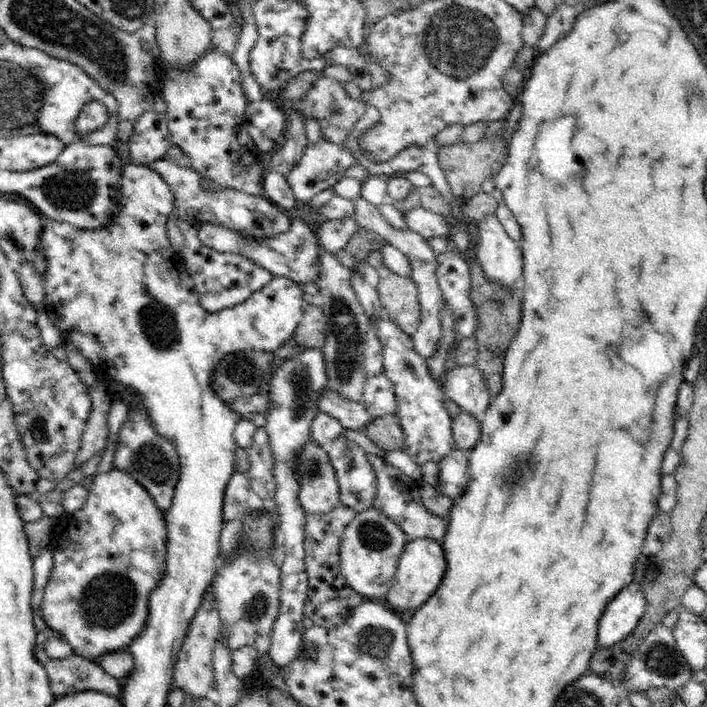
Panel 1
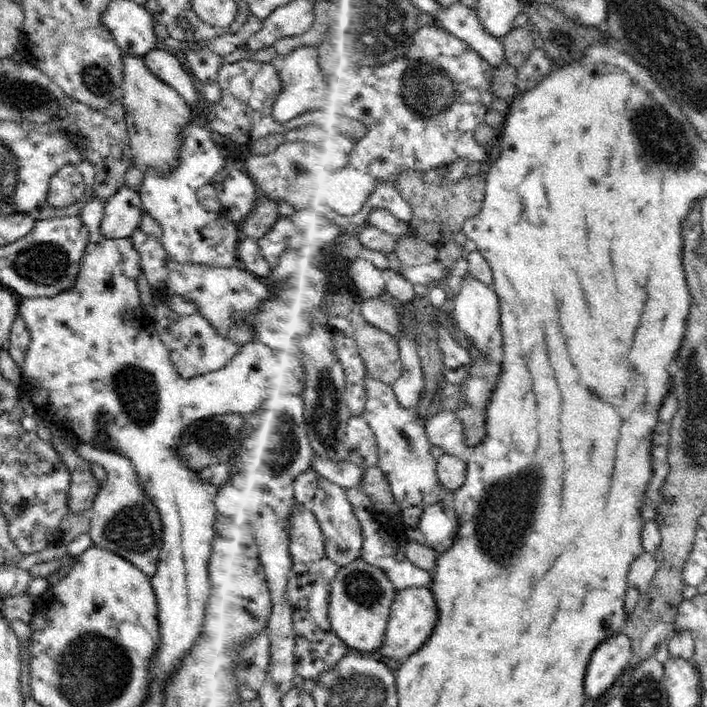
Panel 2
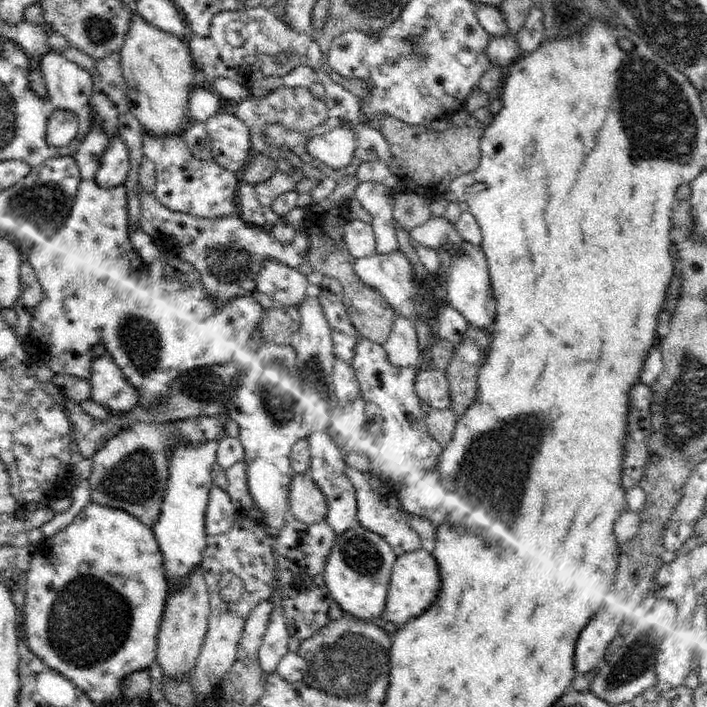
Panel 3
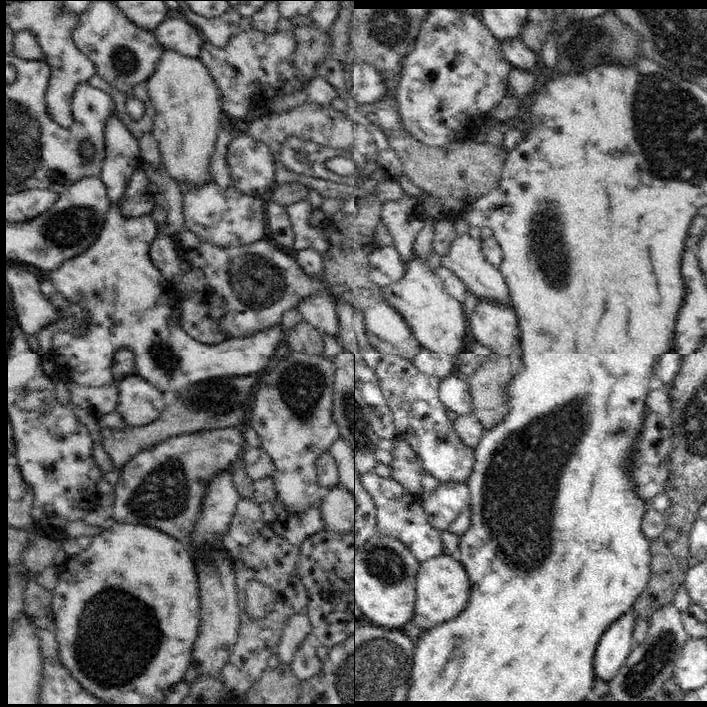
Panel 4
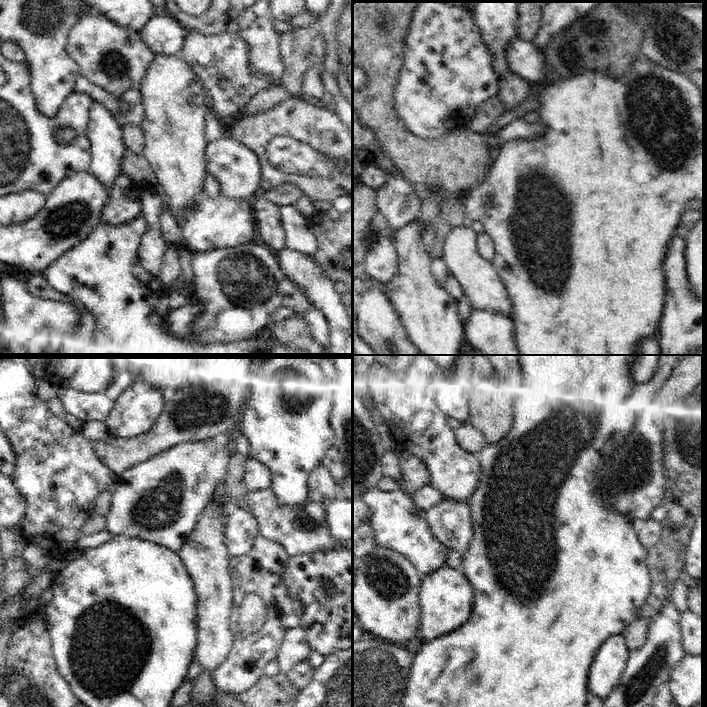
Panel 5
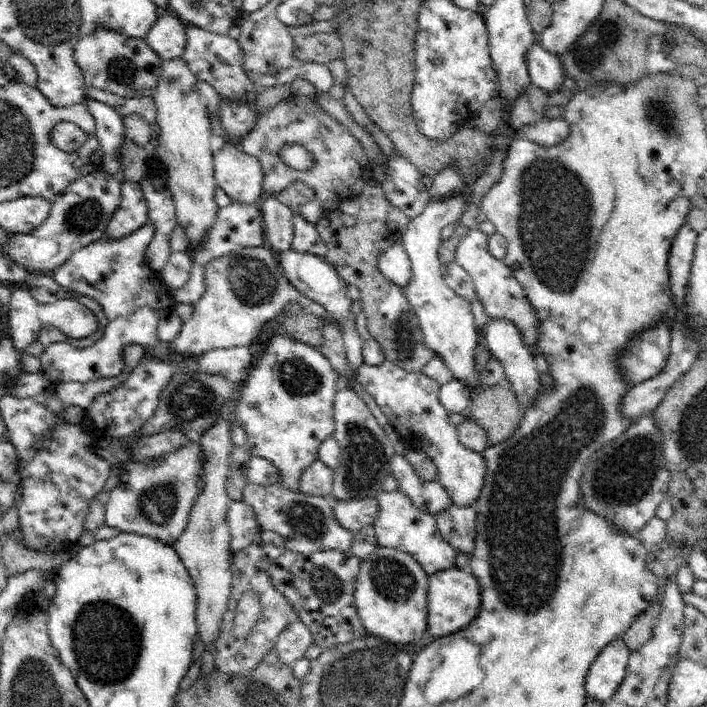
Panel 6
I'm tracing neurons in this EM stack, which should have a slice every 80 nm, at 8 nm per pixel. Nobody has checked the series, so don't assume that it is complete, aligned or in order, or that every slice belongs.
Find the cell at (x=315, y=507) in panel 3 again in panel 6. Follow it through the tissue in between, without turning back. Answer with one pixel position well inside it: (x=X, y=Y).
(x=358, y=516)

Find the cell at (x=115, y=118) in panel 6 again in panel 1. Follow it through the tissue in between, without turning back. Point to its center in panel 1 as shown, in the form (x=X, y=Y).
(x=121, y=293)

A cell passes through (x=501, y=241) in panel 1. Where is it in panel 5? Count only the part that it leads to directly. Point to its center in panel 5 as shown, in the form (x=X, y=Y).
(x=495, y=334)

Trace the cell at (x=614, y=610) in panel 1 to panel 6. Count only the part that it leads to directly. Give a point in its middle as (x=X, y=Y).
(x=608, y=671)

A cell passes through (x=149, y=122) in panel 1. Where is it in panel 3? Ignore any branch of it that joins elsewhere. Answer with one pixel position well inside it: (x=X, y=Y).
(x=114, y=169)

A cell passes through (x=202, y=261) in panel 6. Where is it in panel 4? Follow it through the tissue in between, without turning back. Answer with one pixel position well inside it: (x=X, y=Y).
(x=224, y=217)

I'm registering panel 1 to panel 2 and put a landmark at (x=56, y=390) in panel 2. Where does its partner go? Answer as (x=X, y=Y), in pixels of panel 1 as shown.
(x=79, y=318)

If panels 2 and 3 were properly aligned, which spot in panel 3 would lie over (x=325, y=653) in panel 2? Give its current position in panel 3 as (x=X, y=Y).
(x=320, y=615)

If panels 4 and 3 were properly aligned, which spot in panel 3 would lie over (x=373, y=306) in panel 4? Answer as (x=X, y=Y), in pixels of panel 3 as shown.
(x=351, y=281)

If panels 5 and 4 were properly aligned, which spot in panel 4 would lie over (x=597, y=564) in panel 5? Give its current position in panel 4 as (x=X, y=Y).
(x=600, y=555)

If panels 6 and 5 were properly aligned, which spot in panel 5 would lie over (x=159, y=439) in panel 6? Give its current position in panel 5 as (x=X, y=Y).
(x=161, y=445)

